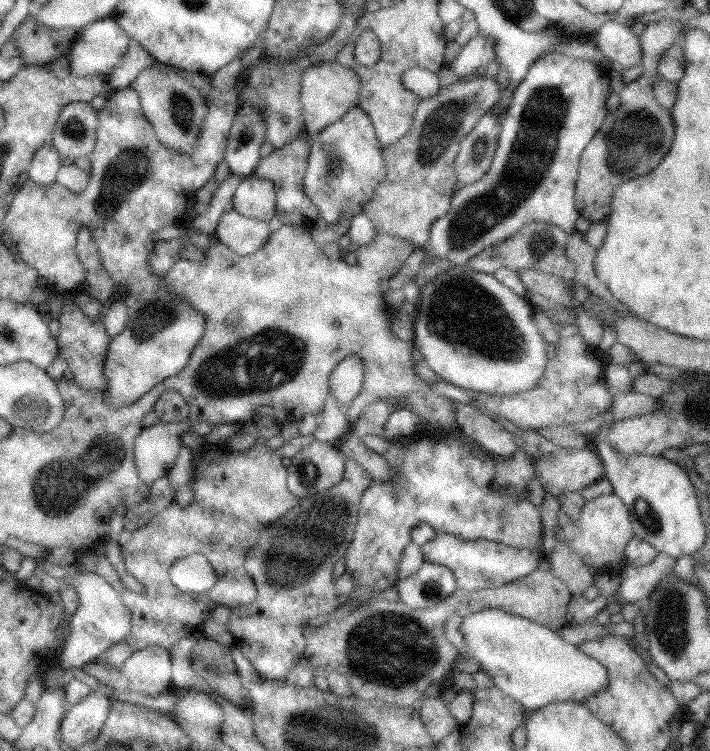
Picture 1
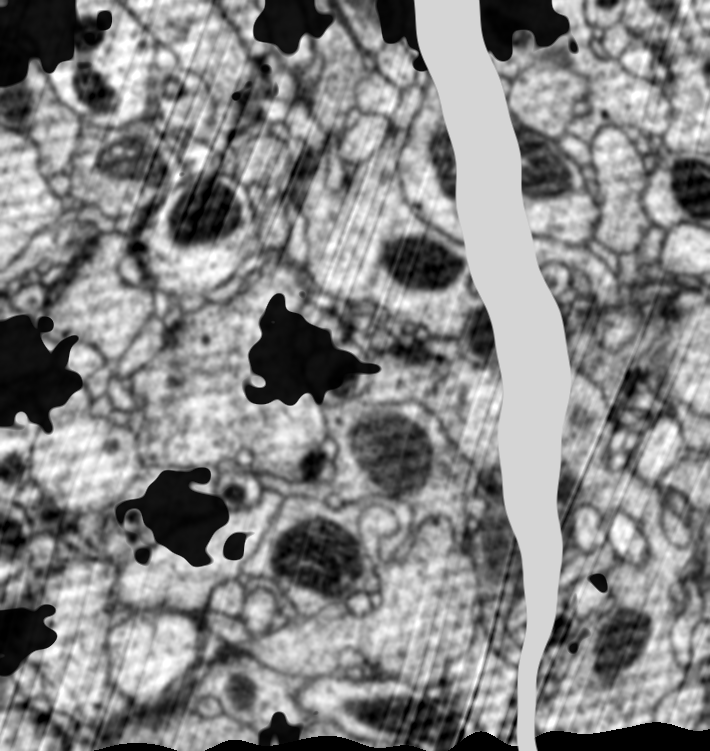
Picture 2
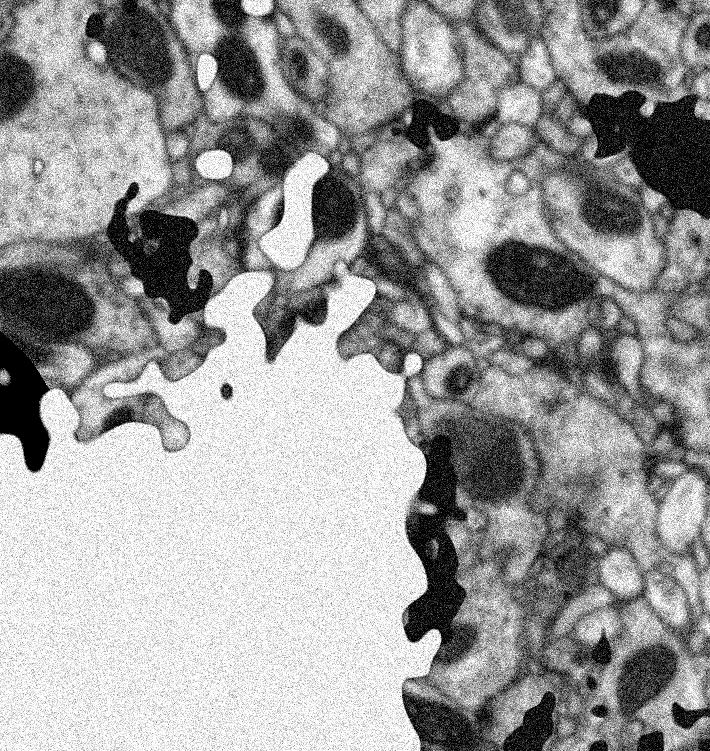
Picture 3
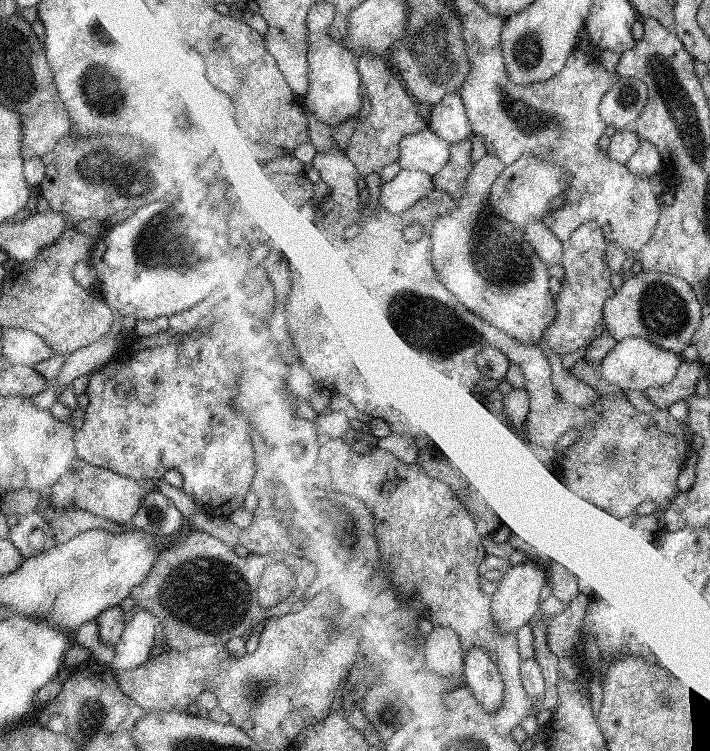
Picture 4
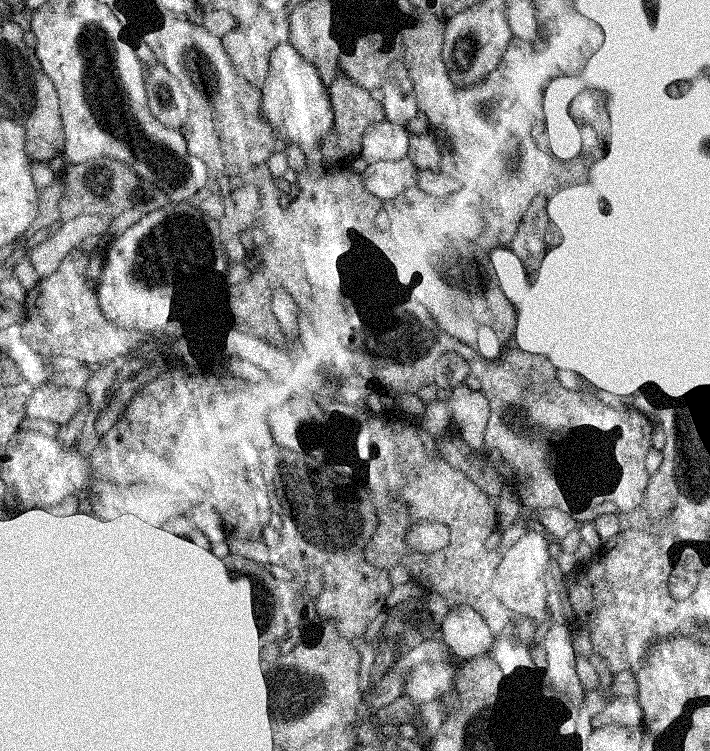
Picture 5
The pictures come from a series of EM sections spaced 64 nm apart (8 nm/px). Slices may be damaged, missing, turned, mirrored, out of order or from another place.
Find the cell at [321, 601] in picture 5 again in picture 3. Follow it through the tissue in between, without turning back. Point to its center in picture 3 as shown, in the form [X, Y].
[483, 463]

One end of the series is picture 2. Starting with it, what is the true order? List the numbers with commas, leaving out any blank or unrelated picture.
2, 4, 3, 5, 1

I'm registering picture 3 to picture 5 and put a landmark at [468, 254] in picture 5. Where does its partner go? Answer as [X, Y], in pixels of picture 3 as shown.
[619, 200]

